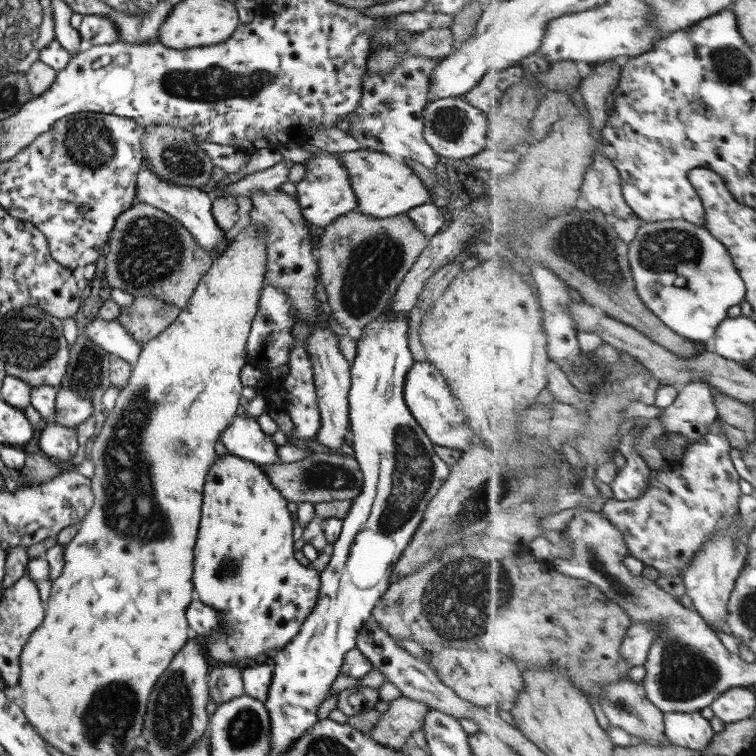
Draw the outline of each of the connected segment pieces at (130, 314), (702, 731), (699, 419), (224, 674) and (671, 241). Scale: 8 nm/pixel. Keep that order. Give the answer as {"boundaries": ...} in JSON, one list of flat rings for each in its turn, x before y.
{"boundaries":[[[133,297,129,306,120,308,116,322,129,334,139,348,156,338,179,314,180,308,163,300]],[[667,712,664,718,667,740,672,745,705,752,713,741,715,729,700,712]],[[695,380,679,389,677,400,663,409,658,418,666,433,681,433,693,444,717,421,720,411,709,383]],[[221,665,207,676,208,694,216,705,244,695,240,671,235,666]],[[669,220,661,222,644,222,642,228,639,230,637,238,631,241,629,248,628,258,630,266,632,267,633,278,636,282,636,288,641,296,641,300,652,310,661,320,669,326,674,332,677,332,680,336,690,339,691,341,703,342,705,344,711,344,716,337,717,330,720,327,721,322,727,318,729,310,733,306,737,306,746,300,746,284,744,279,740,276,740,271,736,268,736,264,733,261,732,255,728,252,728,247,725,246,723,241,713,237,711,231,706,230,704,226,698,226,685,220]]]}

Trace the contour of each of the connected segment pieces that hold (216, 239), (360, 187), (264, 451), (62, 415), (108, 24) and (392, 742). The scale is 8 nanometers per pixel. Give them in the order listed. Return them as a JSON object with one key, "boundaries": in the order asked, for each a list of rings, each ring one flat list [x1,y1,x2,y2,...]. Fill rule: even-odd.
{"boundaries":[[[145,161,141,163,141,167,139,167,135,177,134,201,153,206,169,214,169,216,181,224,182,228,185,228,191,234,193,241,202,250,210,252,213,256,218,256,221,252,220,249,227,245,227,241,222,242,223,231,215,225,211,217,210,207,212,199,209,194,202,192,198,187,171,185,167,181,163,181,159,175,155,175,149,169,149,165]],[[367,148,337,153,337,157,345,167,356,199,355,211,360,214,373,218,391,218,429,202,429,195,421,179,401,159]],[[251,416,233,417,221,433,220,440,228,454,241,460,257,465,268,465,279,460,271,435,263,434,256,418]],[[58,386,54,405,51,422,63,427,75,428,92,414,91,404,69,386]],[[89,14,83,16,79,23,78,33,84,45,101,46,119,40,117,28,111,18]],[[398,697,389,703,389,708,380,714,367,736,375,743,398,750,411,741,411,733,421,730,424,715,429,708,414,699]]]}

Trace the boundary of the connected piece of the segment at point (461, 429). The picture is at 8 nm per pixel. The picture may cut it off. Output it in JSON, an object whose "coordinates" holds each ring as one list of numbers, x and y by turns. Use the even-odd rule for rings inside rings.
{"coordinates":[[415,361,409,366,403,382,403,400,411,416,433,445,453,448,457,452,472,445,473,433,465,423,465,415,457,407,443,375,431,363]]}

